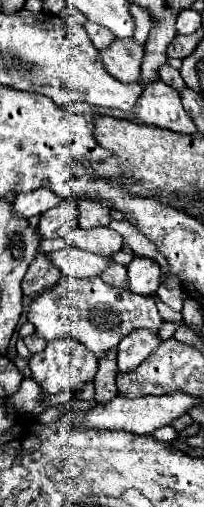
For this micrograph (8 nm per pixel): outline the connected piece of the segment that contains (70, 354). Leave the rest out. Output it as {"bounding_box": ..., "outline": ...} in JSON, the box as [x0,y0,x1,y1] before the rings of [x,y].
{"bounding_box":[29,337,97,401],"outline":[[[63,337],[63,339],[49,341],[43,353],[31,355],[29,369],[31,369],[31,379],[35,379],[37,385],[43,389],[41,401],[47,401],[47,395],[57,395],[67,389],[77,393],[79,389],[83,389],[83,385],[91,383],[97,371],[97,357],[85,345]]]}

